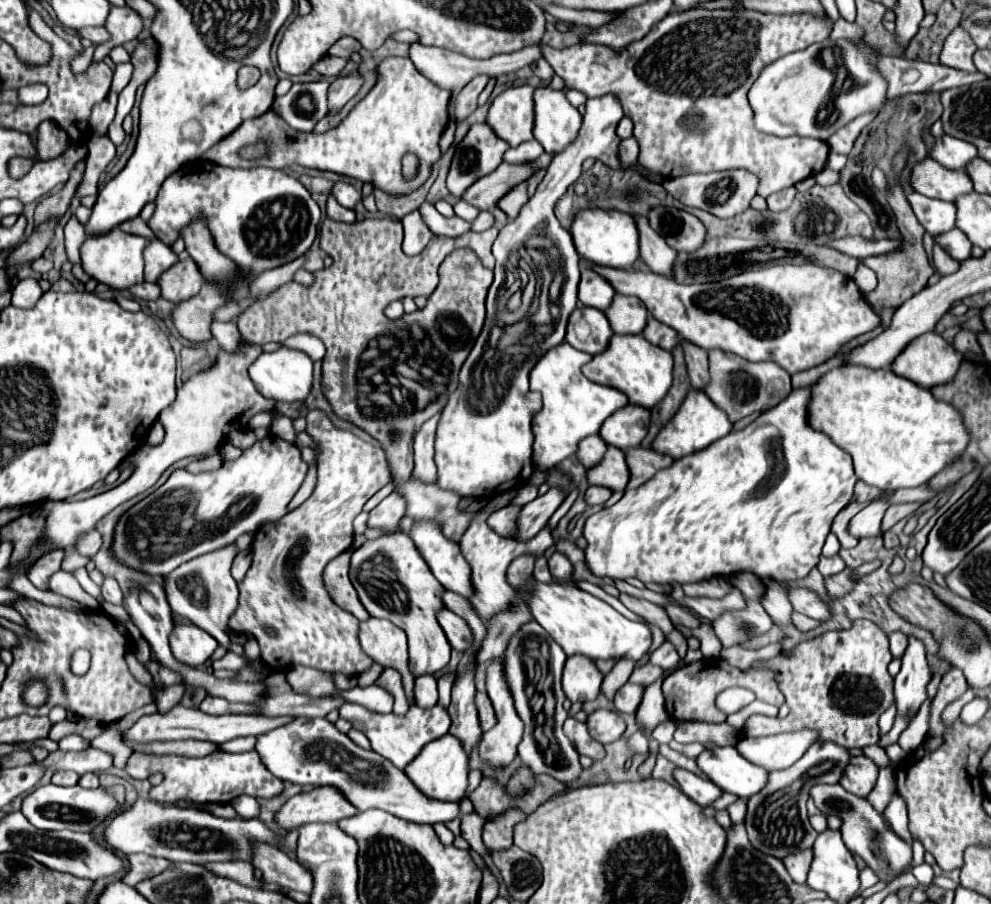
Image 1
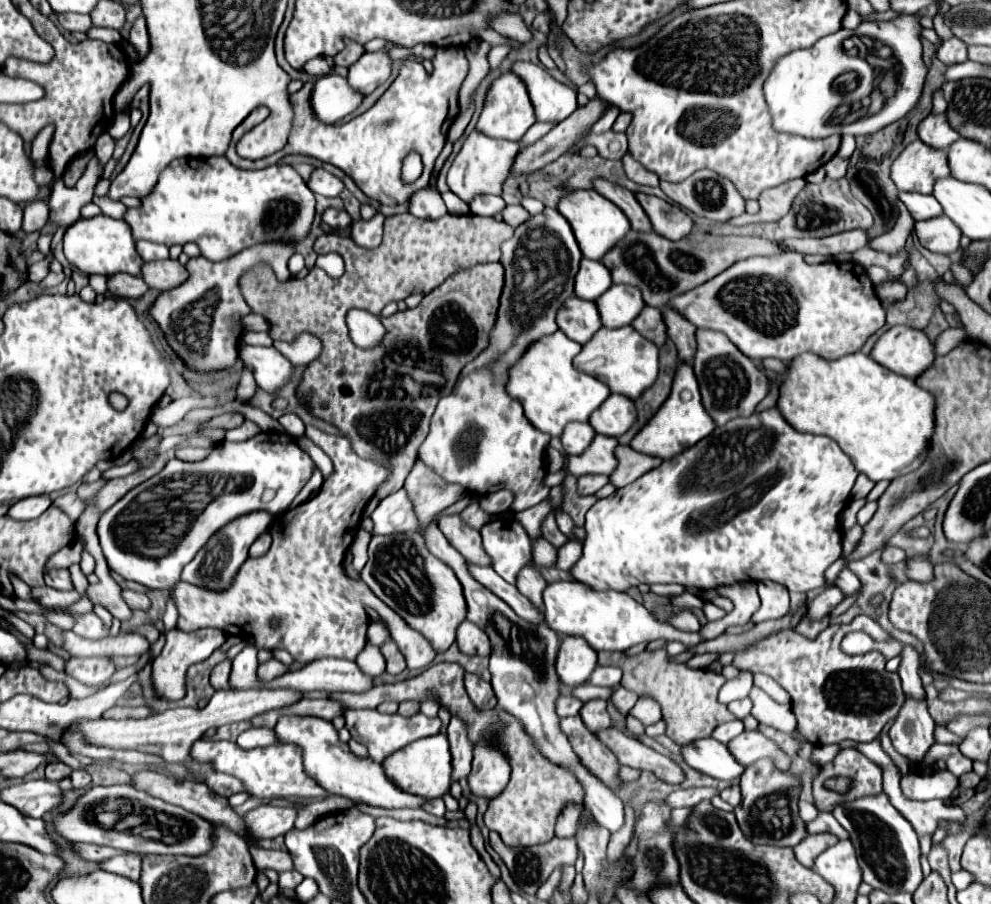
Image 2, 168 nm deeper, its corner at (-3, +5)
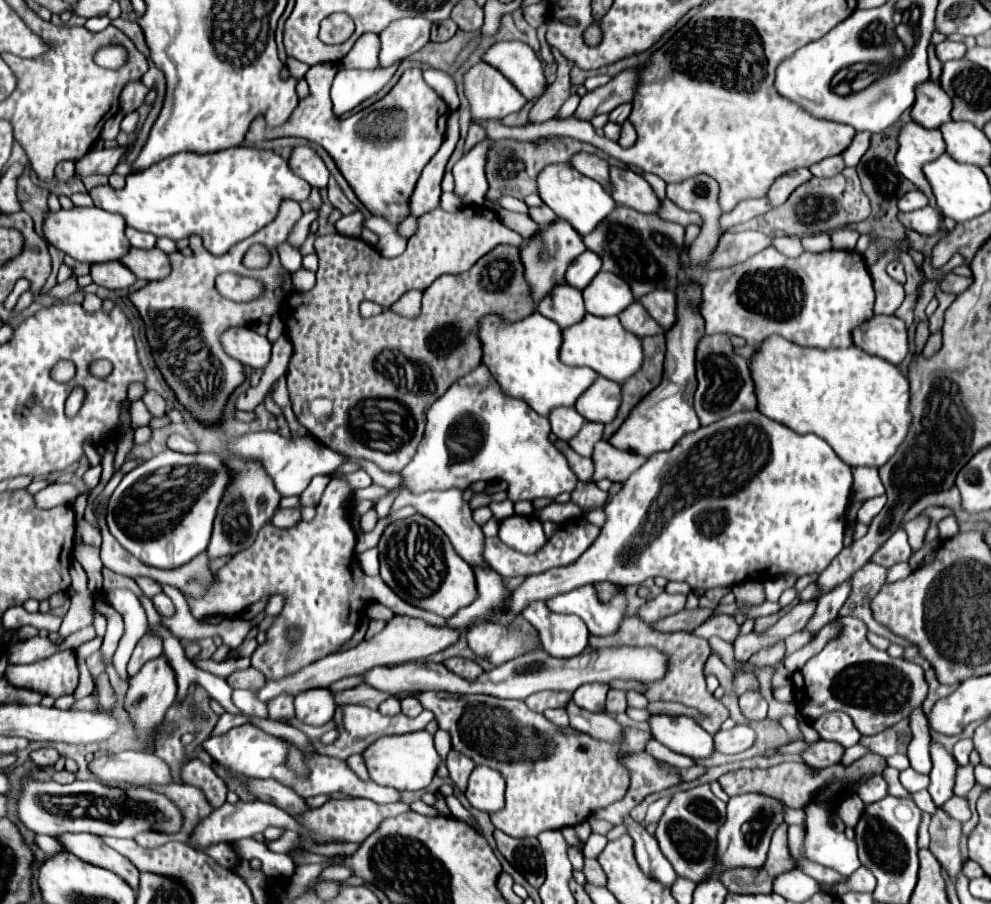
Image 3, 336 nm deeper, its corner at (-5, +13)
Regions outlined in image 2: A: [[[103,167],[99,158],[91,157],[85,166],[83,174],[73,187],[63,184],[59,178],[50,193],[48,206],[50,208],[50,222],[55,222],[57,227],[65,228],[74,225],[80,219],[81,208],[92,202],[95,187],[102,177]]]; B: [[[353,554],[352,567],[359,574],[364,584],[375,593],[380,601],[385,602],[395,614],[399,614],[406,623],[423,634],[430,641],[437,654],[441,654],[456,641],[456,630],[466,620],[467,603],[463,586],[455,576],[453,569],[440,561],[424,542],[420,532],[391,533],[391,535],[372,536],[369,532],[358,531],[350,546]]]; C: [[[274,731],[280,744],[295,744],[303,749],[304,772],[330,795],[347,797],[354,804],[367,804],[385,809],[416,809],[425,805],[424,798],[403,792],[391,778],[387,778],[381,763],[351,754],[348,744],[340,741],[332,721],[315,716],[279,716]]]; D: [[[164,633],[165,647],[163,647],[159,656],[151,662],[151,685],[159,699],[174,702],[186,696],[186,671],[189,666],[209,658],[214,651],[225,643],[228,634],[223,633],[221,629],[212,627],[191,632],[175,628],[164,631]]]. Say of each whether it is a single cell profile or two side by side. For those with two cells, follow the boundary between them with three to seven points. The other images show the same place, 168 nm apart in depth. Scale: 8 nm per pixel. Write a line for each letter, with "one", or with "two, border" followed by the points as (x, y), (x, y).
A: one
B: two, border (372, 536), (367, 546), (367, 560), (359, 575)
C: one
D: one

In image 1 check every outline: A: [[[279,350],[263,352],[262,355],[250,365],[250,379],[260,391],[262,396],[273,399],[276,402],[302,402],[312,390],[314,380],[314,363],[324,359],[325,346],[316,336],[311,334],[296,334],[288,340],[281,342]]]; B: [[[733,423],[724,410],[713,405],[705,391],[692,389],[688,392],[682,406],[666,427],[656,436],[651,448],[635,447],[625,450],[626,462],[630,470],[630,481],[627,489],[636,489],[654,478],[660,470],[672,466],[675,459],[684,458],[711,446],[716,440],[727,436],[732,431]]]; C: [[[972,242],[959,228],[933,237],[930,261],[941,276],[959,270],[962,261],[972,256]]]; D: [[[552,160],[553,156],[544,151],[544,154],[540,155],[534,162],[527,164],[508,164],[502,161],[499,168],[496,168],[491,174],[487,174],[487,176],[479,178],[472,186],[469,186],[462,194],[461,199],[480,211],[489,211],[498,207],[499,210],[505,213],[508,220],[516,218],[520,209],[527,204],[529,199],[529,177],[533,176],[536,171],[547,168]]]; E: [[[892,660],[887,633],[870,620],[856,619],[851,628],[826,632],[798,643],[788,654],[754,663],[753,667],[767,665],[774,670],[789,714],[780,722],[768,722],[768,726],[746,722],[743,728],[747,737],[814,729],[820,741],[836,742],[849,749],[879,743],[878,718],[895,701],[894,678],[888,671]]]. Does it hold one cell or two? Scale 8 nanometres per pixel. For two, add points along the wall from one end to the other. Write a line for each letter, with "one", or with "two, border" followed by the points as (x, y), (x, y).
A: two, border (282, 347), (288, 346), (300, 349), (314, 361)
B: two, border (651, 448), (663, 453), (675, 458)
C: two, border (933, 241), (947, 253), (960, 263)
D: two, border (527, 179), (514, 185), (495, 204), (496, 206)
E: one

